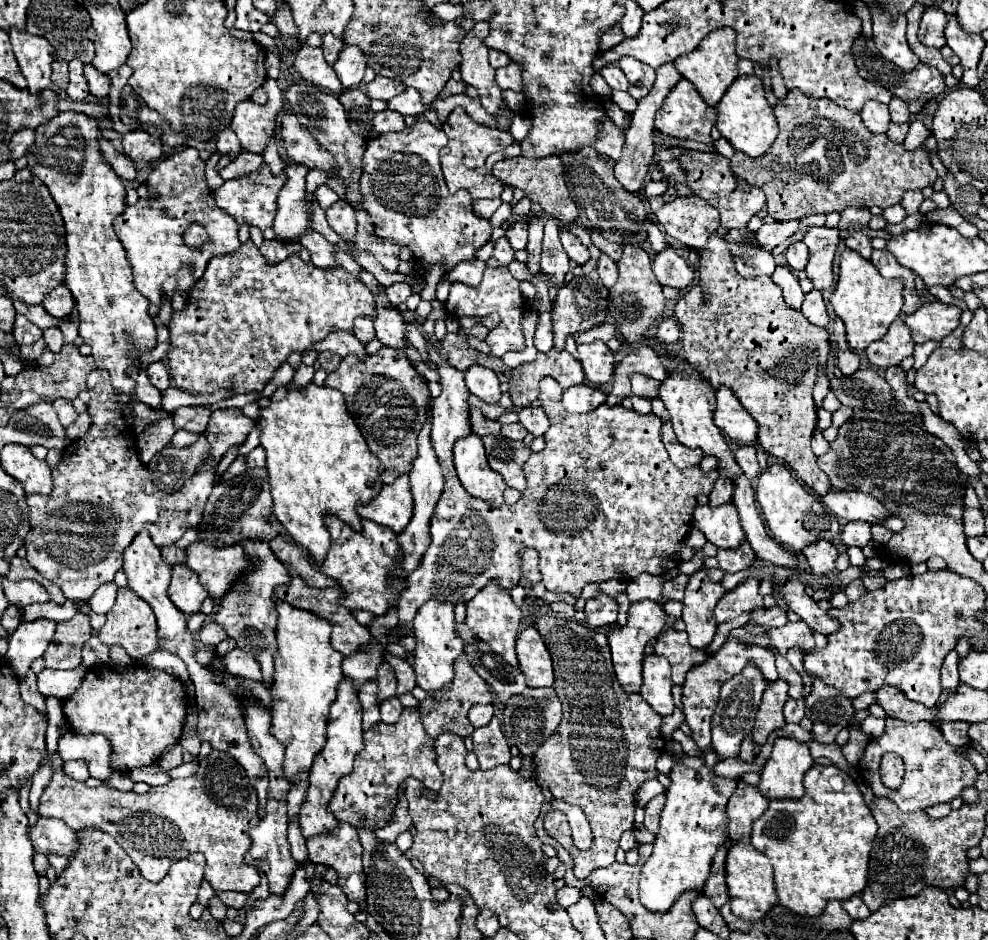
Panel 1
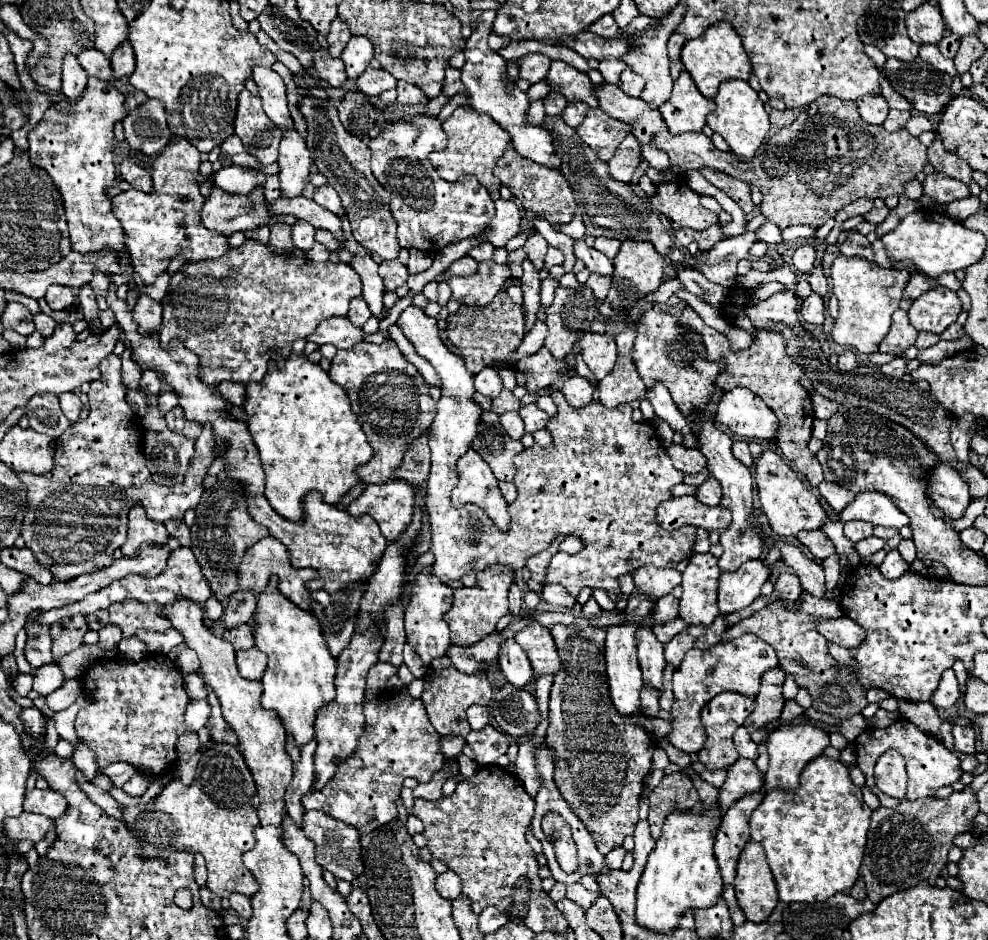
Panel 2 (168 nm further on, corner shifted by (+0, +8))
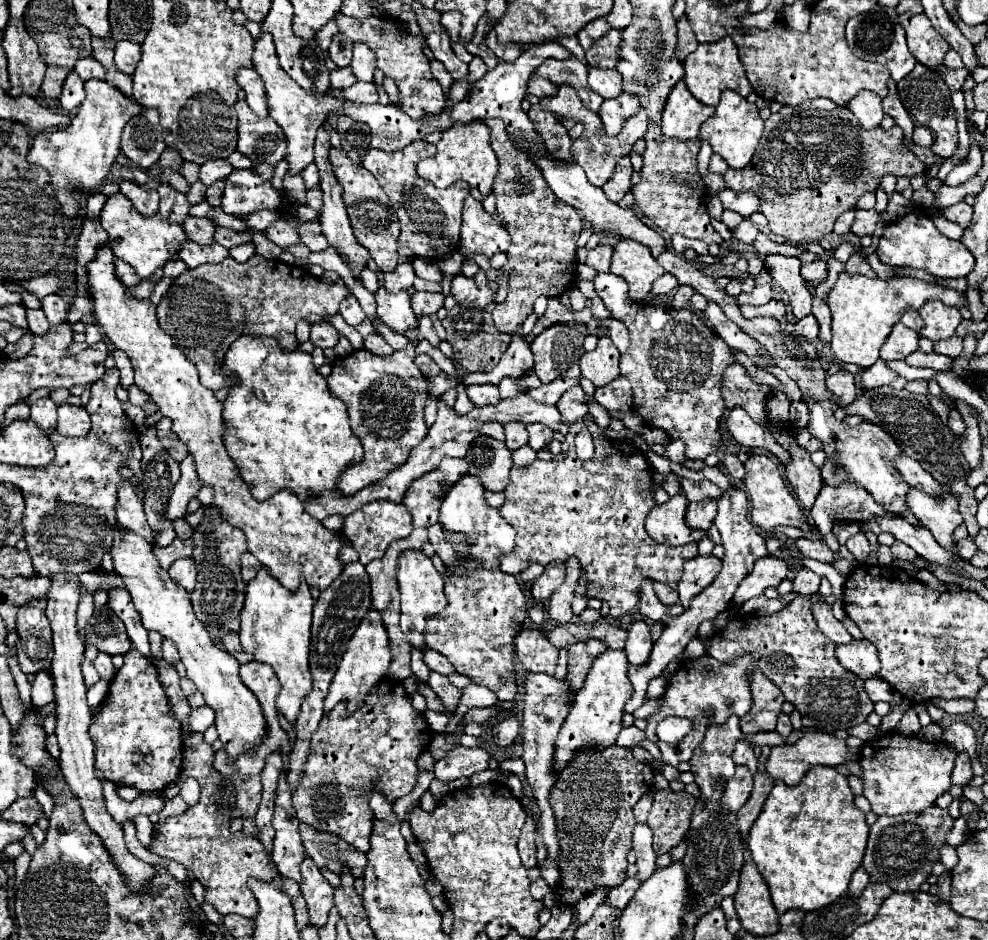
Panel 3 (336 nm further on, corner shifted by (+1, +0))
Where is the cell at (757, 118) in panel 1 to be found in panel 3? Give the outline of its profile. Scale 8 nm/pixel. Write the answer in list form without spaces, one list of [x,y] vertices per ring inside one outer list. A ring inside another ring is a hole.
[[[724,90],[714,116],[708,118],[700,128],[700,138],[706,140],[712,146],[712,150],[728,162],[730,168],[744,168],[748,166],[748,162],[756,152],[756,146],[762,138],[762,130],[764,130],[764,120],[760,118],[756,104],[748,102],[746,98],[742,98],[732,90]]]

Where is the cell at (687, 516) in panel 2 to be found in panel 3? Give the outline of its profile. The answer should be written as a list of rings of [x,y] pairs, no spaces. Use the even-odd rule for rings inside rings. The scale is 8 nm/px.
[[[678,494],[670,498],[670,502],[652,508],[652,512],[646,516],[646,532],[658,542],[666,546],[682,546],[688,542],[698,542],[708,532],[688,528],[684,516],[686,516],[688,498],[684,494]]]

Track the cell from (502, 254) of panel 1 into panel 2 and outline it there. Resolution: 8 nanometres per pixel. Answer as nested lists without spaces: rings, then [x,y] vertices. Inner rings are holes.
[[[479,244],[479,246],[475,246],[475,248],[471,248],[469,252],[467,252],[467,256],[471,256],[471,258],[475,258],[477,262],[481,262],[481,260],[487,260],[487,258],[491,258],[493,256],[493,246],[491,244]]]

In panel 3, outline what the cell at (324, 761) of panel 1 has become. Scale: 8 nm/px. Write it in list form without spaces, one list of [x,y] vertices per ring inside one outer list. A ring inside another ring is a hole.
[[[368,612],[364,620],[360,622],[358,630],[348,642],[348,648],[342,656],[342,662],[334,674],[334,680],[330,684],[328,696],[324,700],[324,714],[330,714],[332,708],[340,702],[346,702],[346,710],[352,714],[364,704],[368,690],[386,674],[390,664],[390,648],[388,648],[388,634],[384,632],[384,624],[380,624],[380,616],[376,612]]]

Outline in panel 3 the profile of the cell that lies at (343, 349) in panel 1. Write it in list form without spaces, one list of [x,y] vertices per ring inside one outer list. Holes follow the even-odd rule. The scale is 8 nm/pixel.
[[[320,322],[320,324],[312,324],[312,332],[310,332],[310,342],[316,348],[334,348],[338,344],[338,330],[330,324],[330,322]]]

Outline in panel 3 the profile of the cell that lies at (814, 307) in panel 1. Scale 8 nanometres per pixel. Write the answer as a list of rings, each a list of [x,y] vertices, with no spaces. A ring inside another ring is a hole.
[[[812,314],[800,318],[794,326],[796,326],[796,332],[798,332],[800,336],[804,336],[804,338],[808,338],[808,340],[816,340],[816,338],[818,338],[820,328],[818,328],[818,320],[816,320]]]

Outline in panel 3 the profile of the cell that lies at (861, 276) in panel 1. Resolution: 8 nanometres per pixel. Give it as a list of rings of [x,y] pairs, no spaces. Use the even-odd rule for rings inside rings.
[[[842,272],[838,276],[836,286],[828,294],[828,306],[830,306],[830,312],[832,312],[832,354],[840,362],[852,362],[852,364],[858,364],[862,368],[872,366],[878,360],[880,346],[884,344],[884,340],[888,338],[892,326],[900,320],[900,316],[908,308],[918,310],[920,304],[924,304],[926,300],[932,300],[932,298],[942,298],[948,306],[960,306],[960,304],[966,302],[966,296],[956,292],[956,290],[950,290],[950,288],[944,288],[944,286],[936,286],[936,284],[928,284],[928,282],[922,282],[922,280],[916,280],[916,278],[880,280],[880,278],[866,278],[862,274],[850,276],[848,272]]]

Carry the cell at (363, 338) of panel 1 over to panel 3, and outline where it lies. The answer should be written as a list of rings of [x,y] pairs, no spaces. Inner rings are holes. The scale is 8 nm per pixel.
[[[348,296],[346,300],[342,300],[342,304],[340,304],[340,314],[342,314],[342,318],[344,318],[350,326],[358,326],[358,324],[362,324],[362,322],[366,320],[364,310],[360,308],[360,304],[358,304],[358,300],[356,300],[354,296]]]

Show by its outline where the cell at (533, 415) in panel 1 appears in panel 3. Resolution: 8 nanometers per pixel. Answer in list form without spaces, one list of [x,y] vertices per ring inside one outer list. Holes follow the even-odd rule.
[[[526,424],[526,430],[530,434],[530,440],[528,440],[528,446],[532,450],[542,450],[550,444],[550,440],[554,438],[552,430],[546,426],[546,424]]]

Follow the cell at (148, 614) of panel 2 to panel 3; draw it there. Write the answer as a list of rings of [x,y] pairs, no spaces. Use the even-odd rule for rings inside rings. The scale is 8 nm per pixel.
[[[163,639],[162,642],[162,658],[171,664],[175,664],[180,660],[177,647],[174,642],[169,639]]]

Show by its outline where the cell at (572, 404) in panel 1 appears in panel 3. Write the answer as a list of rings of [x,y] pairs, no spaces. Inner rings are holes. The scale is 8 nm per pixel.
[[[572,386],[570,390],[566,390],[562,394],[562,398],[558,400],[558,410],[562,414],[562,420],[566,424],[584,420],[588,416],[588,406],[586,406],[586,394],[580,386]]]

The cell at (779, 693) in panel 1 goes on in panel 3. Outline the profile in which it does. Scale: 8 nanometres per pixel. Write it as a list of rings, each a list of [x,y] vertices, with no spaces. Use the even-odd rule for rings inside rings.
[[[758,668],[750,676],[750,688],[752,688],[752,708],[746,716],[740,718],[742,734],[748,736],[766,730],[776,730],[778,714],[782,712],[784,694]]]

